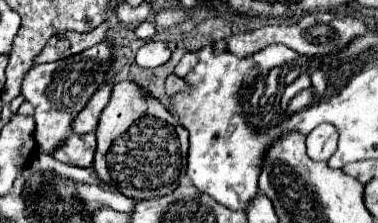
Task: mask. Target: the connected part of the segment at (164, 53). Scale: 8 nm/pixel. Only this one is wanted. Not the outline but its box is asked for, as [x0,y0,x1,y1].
[136,40,170,68]

